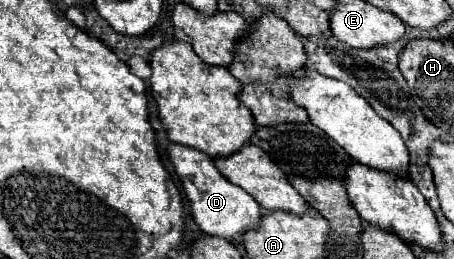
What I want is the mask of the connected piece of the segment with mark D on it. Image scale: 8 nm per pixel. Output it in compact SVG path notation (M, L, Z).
M169 142L167 158L173 162L175 172L181 178L185 198L191 206L191 216L201 232L235 242L241 238L241 234L247 228L259 224L261 214L263 214L261 206L243 188L231 184L225 176L221 176L219 170L215 168L213 160L207 154L203 154L195 148L189 148L189 146Z

